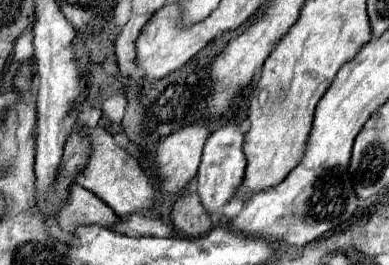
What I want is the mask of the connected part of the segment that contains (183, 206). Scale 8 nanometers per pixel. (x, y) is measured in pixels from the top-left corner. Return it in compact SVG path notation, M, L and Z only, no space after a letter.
M196 194L182 196L176 200L172 210L172 220L174 220L174 228L184 238L200 238L212 228L210 216L200 204L200 198Z

